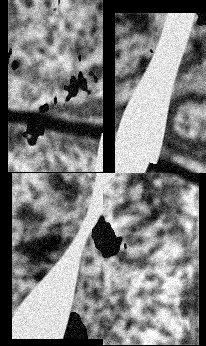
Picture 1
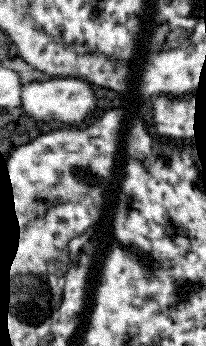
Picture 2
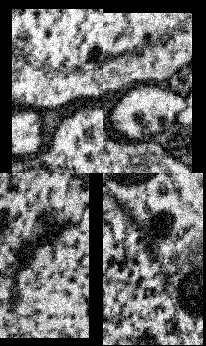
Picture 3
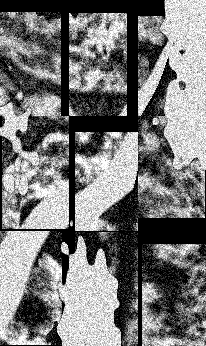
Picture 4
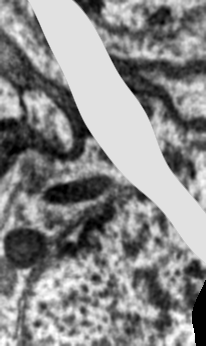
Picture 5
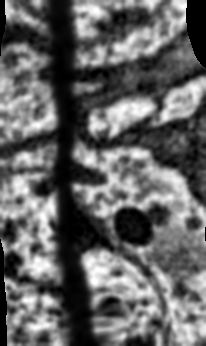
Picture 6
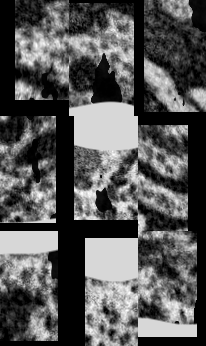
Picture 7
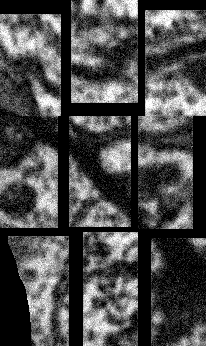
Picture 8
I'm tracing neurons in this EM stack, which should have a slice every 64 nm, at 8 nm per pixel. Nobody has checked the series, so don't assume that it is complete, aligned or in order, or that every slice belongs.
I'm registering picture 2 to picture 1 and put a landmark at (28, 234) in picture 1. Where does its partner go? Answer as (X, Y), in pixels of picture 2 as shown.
(160, 251)

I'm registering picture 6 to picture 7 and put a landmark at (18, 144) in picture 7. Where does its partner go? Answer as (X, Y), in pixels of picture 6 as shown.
(79, 159)

